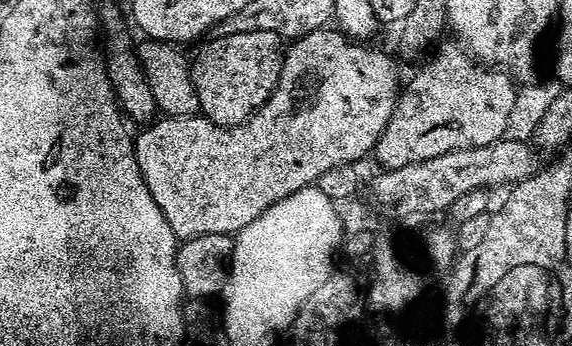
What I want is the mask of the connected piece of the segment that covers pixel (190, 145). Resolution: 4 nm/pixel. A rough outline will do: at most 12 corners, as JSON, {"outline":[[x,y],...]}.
{"outline":[[294,39],[240,126],[160,117],[137,168],[176,239],[234,236],[370,155],[383,50]]}

